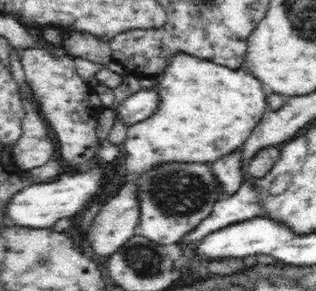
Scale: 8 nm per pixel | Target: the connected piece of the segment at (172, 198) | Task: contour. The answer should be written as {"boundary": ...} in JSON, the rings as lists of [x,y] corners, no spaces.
{"boundary":[[[183,161],[157,165],[142,173],[135,178],[135,191],[141,208],[136,234],[163,245],[179,244],[186,233],[211,214],[217,201],[228,198],[220,189],[210,165]]]}

